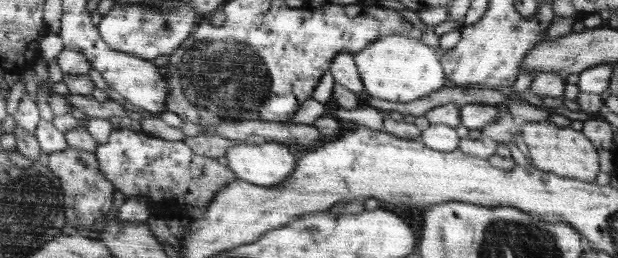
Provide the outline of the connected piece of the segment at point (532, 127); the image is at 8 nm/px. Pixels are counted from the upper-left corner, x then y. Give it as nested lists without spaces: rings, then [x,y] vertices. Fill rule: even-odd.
[[[530,121],[522,126],[521,135],[529,149],[532,165],[540,171],[550,171],[556,176],[576,179],[588,184],[600,173],[596,146],[582,131],[576,131],[570,126],[558,127],[549,121]]]

